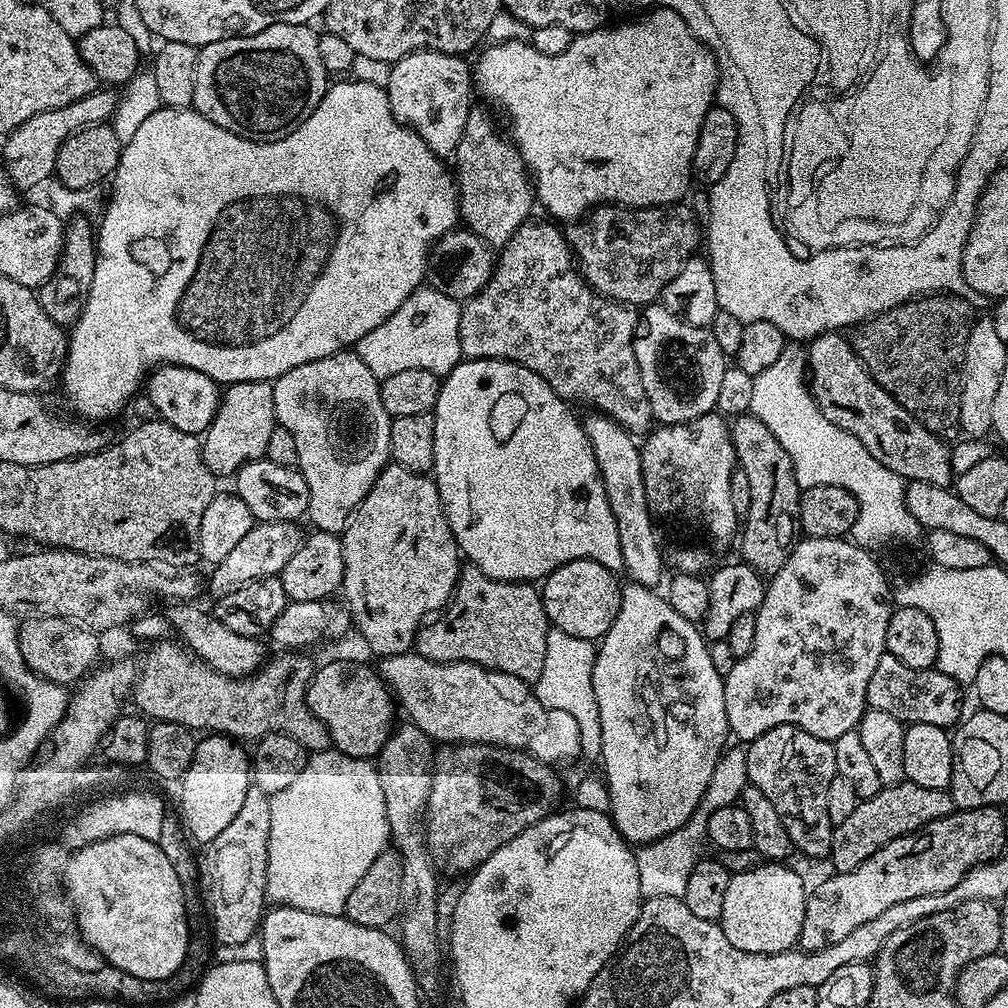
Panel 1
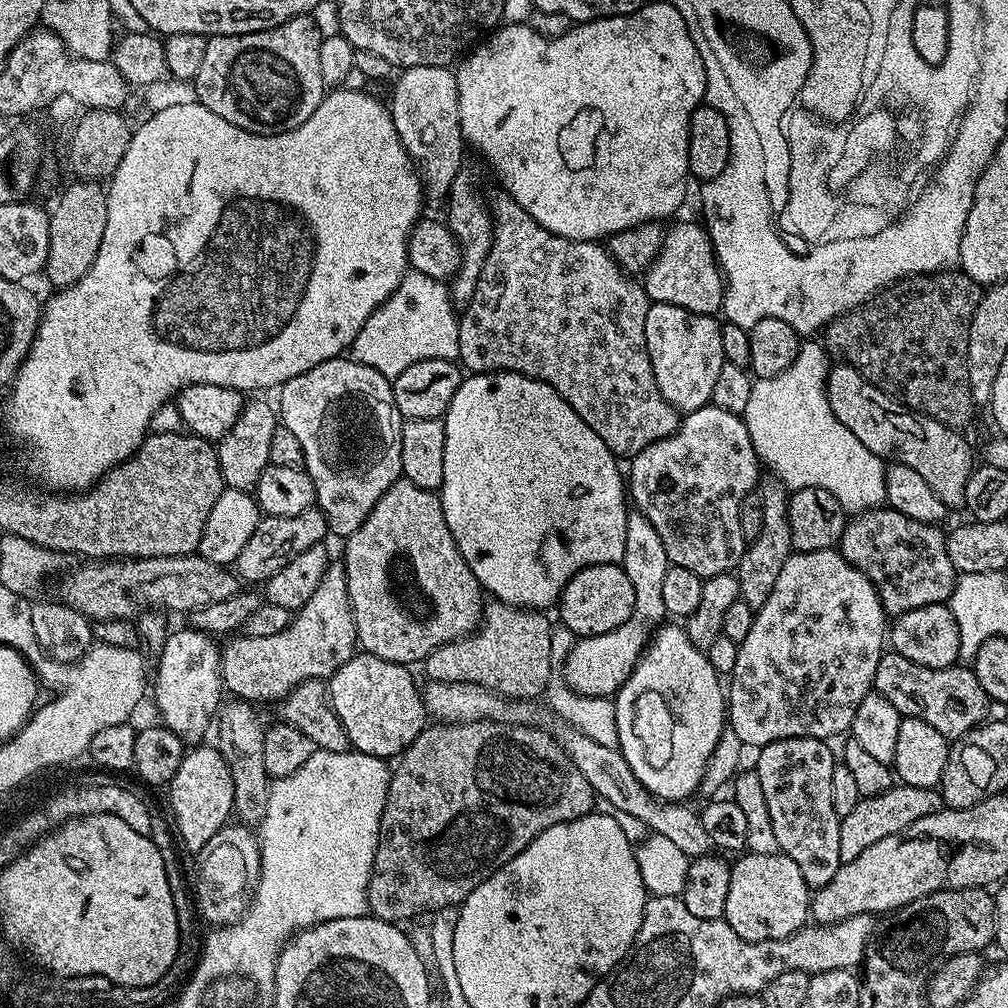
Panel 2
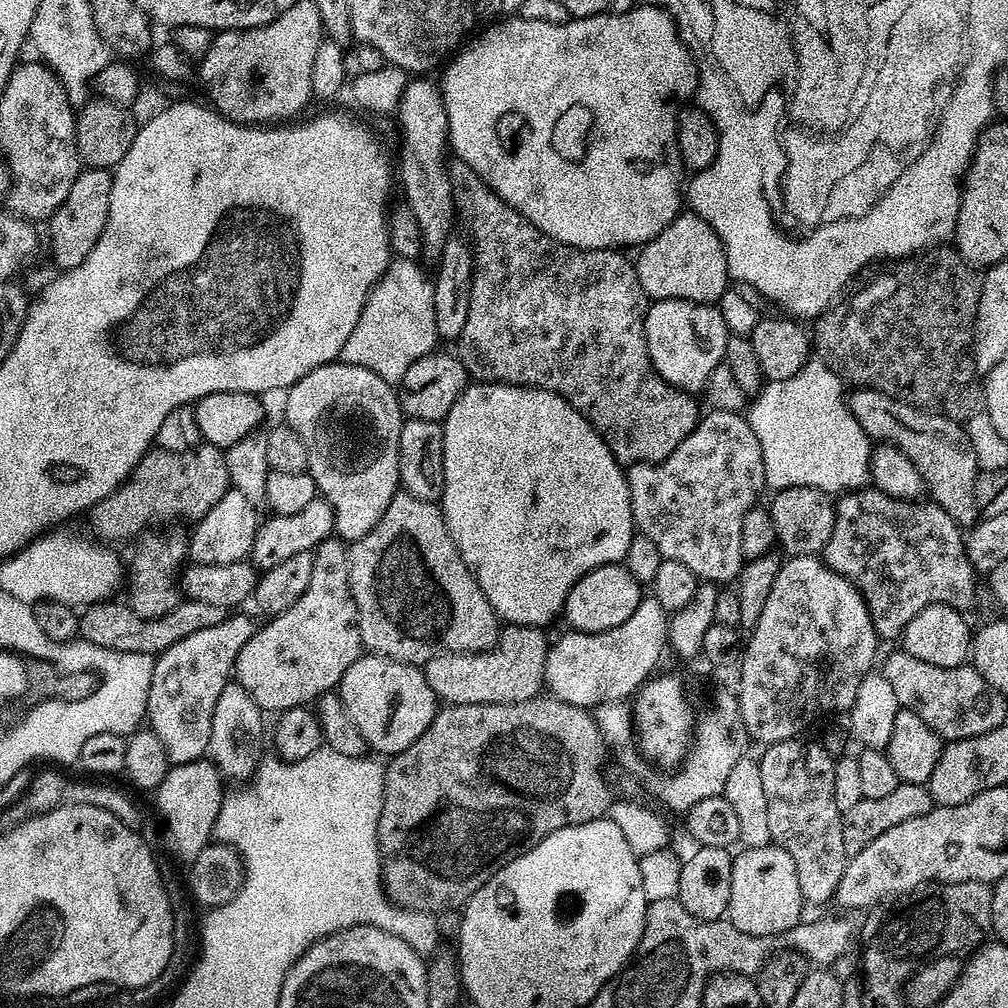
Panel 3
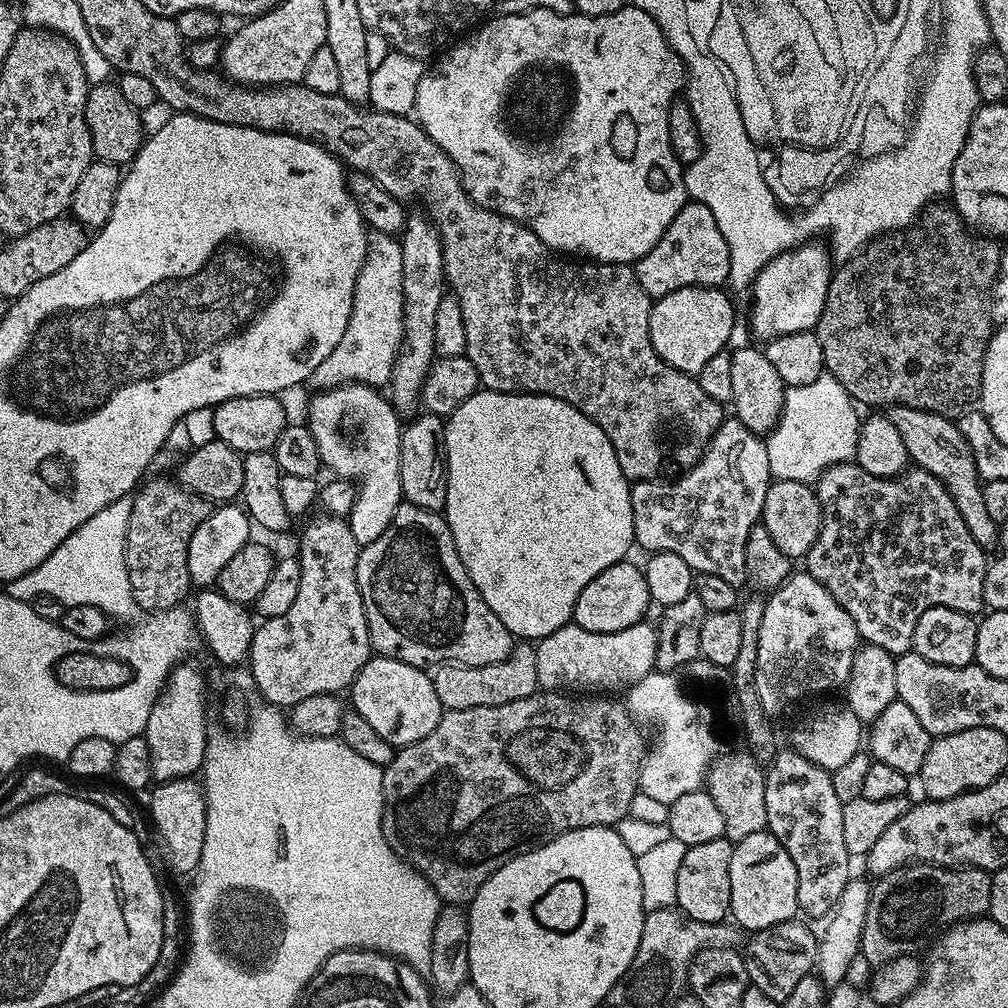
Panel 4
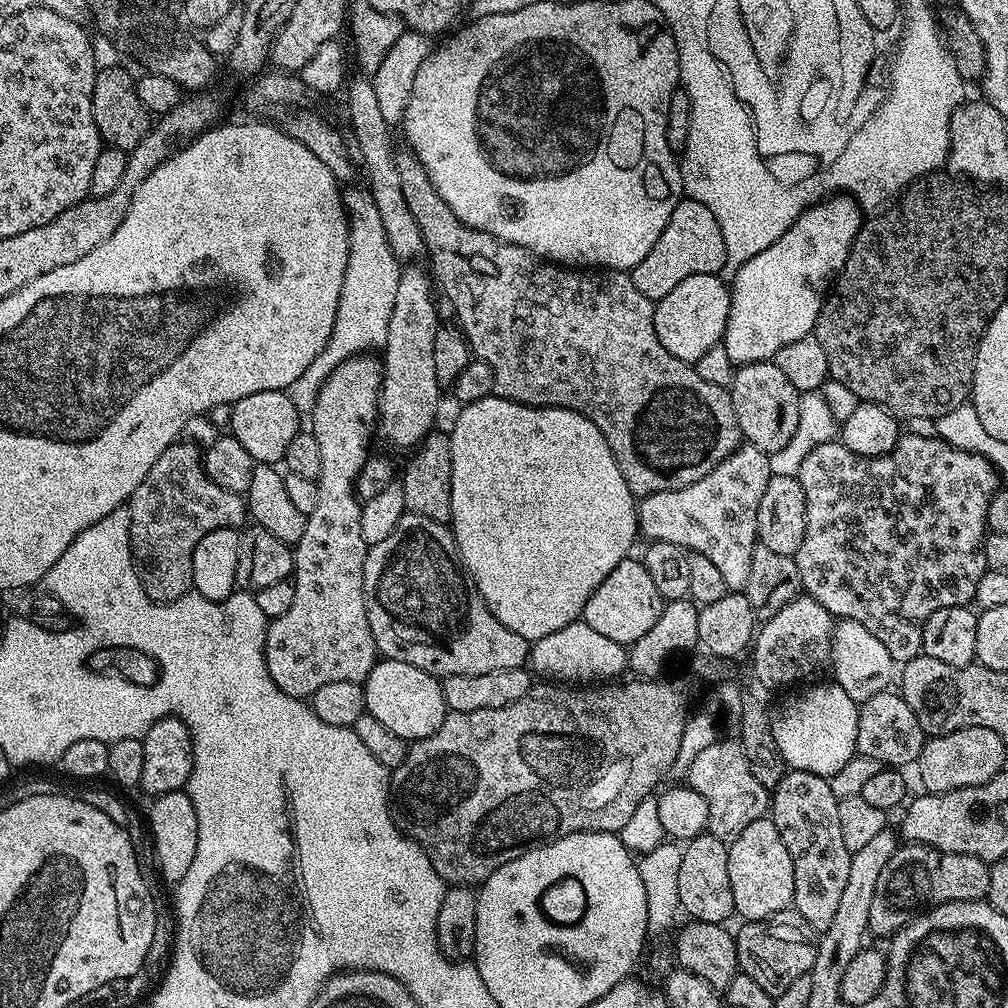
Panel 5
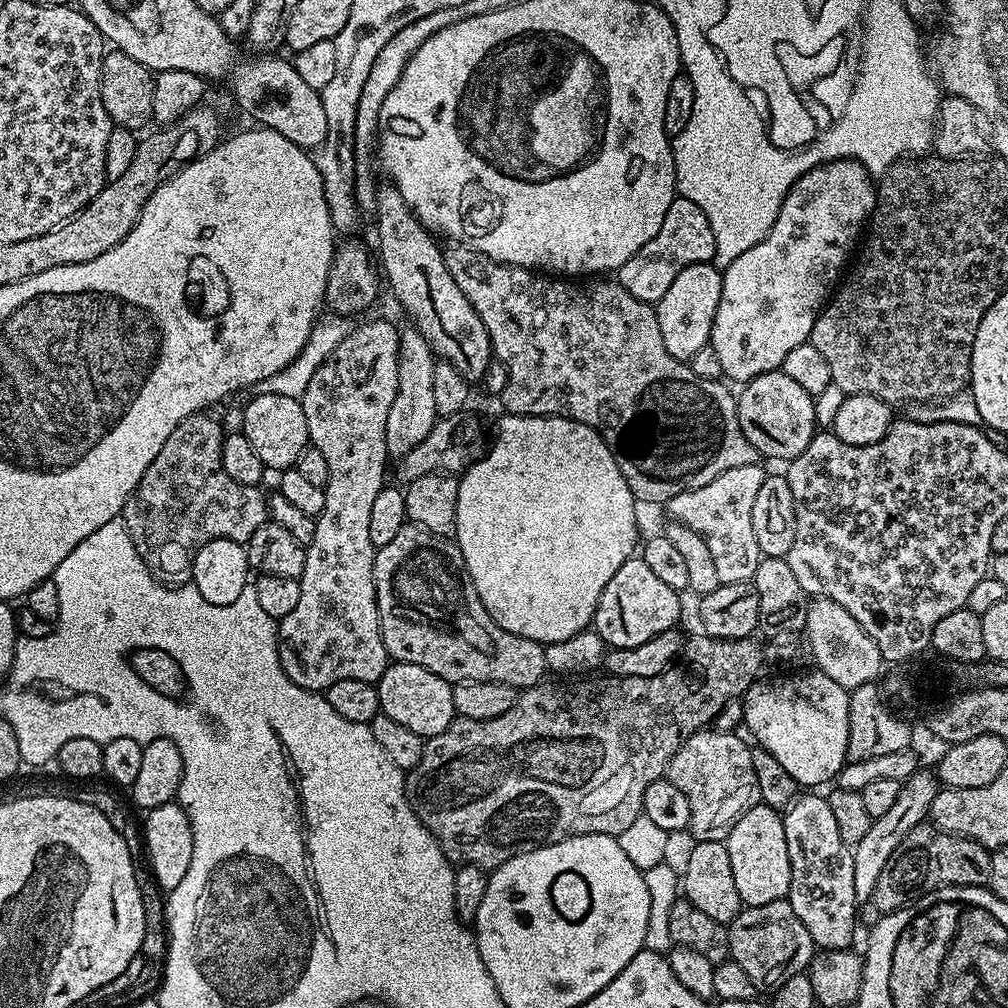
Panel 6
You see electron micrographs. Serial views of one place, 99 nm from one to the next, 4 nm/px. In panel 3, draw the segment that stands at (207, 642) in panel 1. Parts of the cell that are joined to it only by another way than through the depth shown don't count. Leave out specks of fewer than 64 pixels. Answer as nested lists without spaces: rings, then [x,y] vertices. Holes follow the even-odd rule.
[[[339,538],[324,540],[314,549],[312,557],[314,571],[310,574],[306,594],[302,594],[302,598],[298,598],[290,610],[264,622],[268,624],[261,623],[236,656],[235,683],[241,684],[250,698],[254,698],[254,702],[258,702],[258,706],[268,714],[279,714],[287,708],[303,708],[319,700],[325,692],[331,692],[339,685],[346,670],[350,670],[350,666],[354,666],[362,654],[356,603],[348,577],[348,548],[345,541]]]

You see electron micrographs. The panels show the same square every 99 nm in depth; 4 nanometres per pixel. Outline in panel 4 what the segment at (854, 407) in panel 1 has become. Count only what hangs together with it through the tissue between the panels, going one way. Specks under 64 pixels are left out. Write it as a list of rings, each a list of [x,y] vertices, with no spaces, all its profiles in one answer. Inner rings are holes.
[[[901,404],[891,405],[886,415],[890,422],[894,422],[902,442],[906,442],[909,461],[915,467],[934,474],[934,478],[942,482],[950,498],[954,498],[954,506],[958,506],[958,514],[962,514],[966,530],[974,534],[974,542],[978,542],[982,549],[995,549],[1000,539],[1000,525],[994,518],[990,518],[989,512],[986,511],[986,502],[982,502],[982,481],[976,469],[974,454],[964,435],[960,433],[959,423],[946,416],[939,416],[926,410],[914,410]]]

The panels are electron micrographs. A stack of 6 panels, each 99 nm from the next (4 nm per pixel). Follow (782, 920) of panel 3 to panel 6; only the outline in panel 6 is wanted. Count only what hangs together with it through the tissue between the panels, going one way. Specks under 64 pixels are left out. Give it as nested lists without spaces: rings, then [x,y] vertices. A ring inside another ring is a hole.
[[[759,803],[746,810],[746,814],[732,825],[726,843],[741,905],[766,906],[766,902],[787,897],[790,890],[790,854],[786,850],[784,818],[777,809]]]

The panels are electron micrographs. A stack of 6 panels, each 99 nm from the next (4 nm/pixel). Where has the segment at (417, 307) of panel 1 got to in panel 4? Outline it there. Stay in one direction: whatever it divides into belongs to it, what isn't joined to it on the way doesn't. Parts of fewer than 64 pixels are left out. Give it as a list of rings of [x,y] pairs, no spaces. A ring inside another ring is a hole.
[[[369,231],[366,258],[358,270],[354,302],[346,334],[334,351],[314,370],[313,389],[336,388],[339,384],[368,384],[380,390],[391,385],[394,362],[404,344],[404,295],[402,294],[402,246],[396,236]]]

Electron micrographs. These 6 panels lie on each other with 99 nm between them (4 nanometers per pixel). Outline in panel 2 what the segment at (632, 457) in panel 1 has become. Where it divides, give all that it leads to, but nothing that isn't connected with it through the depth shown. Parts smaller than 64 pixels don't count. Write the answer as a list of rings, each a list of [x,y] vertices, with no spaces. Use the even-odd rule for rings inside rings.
[[[635,510],[629,511],[626,518],[626,550],[622,566],[634,586],[636,601],[630,618],[606,634],[579,637],[562,661],[563,683],[583,696],[615,697],[618,689],[627,682],[629,674],[636,669],[654,629],[666,616],[662,606],[662,581],[666,578],[669,566],[666,546],[662,546],[658,530],[654,530],[648,519]]]

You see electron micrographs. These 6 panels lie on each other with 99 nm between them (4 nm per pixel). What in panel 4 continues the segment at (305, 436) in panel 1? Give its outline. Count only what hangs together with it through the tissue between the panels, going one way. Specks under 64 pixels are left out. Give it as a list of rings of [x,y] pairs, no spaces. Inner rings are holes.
[[[339,384],[336,388],[325,388],[315,393],[316,397],[308,404],[306,423],[314,442],[318,442],[320,458],[325,469],[333,468],[340,478],[357,478],[356,501],[346,517],[354,538],[361,546],[382,538],[386,526],[394,518],[398,506],[402,503],[402,482],[400,481],[400,434],[402,420],[392,401],[368,384]]]

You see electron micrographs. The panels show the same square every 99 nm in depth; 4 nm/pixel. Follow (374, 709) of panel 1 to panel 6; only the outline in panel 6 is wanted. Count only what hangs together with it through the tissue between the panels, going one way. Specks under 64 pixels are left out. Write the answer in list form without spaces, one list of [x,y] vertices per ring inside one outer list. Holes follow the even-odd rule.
[[[399,662],[389,663],[382,678],[376,684],[376,689],[381,713],[394,718],[394,722],[414,730],[414,734],[419,736],[427,738],[442,734],[442,730],[449,728],[452,721],[457,719],[452,685],[447,680],[438,678],[438,674],[430,674],[430,670],[422,666]]]

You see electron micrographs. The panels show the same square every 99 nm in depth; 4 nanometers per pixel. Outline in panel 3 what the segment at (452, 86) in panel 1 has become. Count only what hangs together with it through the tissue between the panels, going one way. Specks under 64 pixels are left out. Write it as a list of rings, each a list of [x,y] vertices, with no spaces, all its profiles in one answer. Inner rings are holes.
[[[432,78],[409,79],[406,90],[400,99],[398,117],[400,116],[400,164],[398,160],[398,184],[404,187],[403,203],[414,214],[420,227],[420,242],[425,253],[429,252],[432,258],[439,257],[449,236],[453,235],[452,220],[457,219],[456,203],[452,197],[452,183],[448,177],[448,159],[450,145],[448,142],[448,119],[444,96],[440,92],[439,83]]]

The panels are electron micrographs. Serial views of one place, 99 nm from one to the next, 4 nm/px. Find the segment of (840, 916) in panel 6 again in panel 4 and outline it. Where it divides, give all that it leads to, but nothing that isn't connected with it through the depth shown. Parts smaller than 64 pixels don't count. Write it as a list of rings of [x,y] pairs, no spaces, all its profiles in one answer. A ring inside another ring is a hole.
[[[795,750],[777,751],[775,758],[771,764],[767,765],[764,773],[764,785],[766,786],[766,818],[768,819],[767,831],[774,834],[774,838],[778,838],[778,842],[782,842],[782,846],[786,846],[786,854],[790,854],[790,858],[794,858],[794,870],[798,870],[798,909],[801,913],[805,912],[808,916],[827,917],[835,908],[836,903],[840,901],[842,890],[846,890],[850,873],[848,873],[848,863],[850,857],[846,850],[846,841],[842,835],[842,810],[843,802],[838,798],[838,794],[834,794],[834,782],[832,781],[831,772],[826,771],[822,766],[818,766],[814,762],[810,762],[810,758],[806,758],[802,753]]]

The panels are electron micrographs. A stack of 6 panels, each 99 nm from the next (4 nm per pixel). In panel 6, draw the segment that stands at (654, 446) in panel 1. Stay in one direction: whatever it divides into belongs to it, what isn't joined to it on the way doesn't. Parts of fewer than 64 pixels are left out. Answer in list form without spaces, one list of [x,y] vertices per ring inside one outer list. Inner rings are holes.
[[[763,463],[734,466],[734,470],[726,470],[726,474],[718,474],[714,482],[706,482],[706,486],[698,486],[698,490],[674,494],[674,498],[666,502],[666,509],[672,515],[669,517],[675,523],[690,526],[694,534],[702,534],[702,539],[714,557],[714,566],[722,584],[755,581],[762,557],[752,518],[754,498],[766,475],[764,467]]]

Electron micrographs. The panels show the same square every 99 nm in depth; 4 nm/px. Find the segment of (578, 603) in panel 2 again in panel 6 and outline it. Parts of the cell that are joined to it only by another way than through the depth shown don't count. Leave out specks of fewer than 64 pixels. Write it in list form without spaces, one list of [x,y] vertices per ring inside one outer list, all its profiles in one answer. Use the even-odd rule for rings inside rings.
[[[643,558],[627,560],[618,566],[618,574],[606,582],[606,590],[598,598],[594,630],[609,649],[642,646],[642,642],[650,642],[650,638],[679,625],[680,599],[681,593],[661,582]]]

